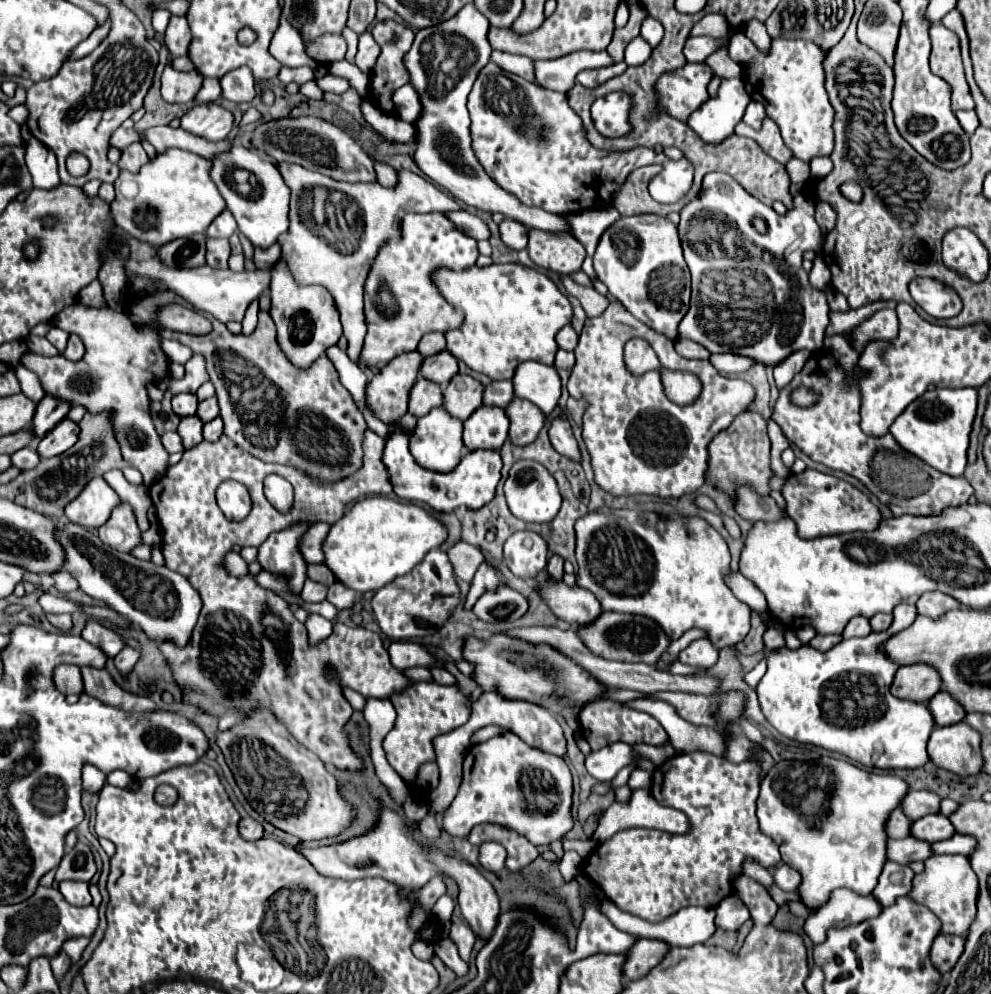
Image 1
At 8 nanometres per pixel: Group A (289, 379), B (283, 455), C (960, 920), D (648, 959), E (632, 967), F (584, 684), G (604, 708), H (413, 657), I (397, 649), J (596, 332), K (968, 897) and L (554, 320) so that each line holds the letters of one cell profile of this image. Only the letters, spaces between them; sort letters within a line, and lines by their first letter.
A B
C K
D E
F
G
H I
J
L

